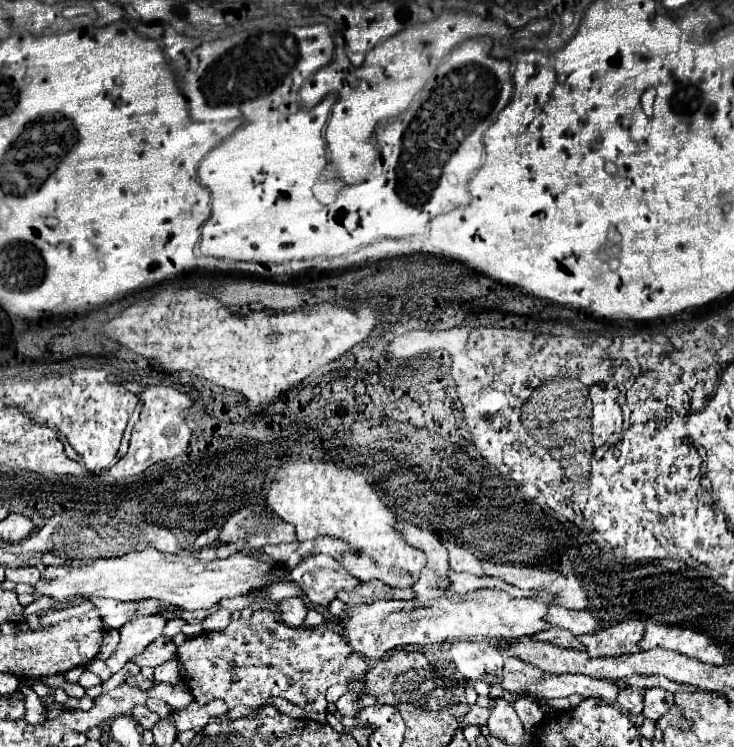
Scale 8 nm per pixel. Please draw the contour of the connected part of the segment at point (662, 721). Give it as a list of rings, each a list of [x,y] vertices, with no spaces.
[[[672,707],[666,715],[662,715],[662,717],[656,721],[656,725],[658,725],[660,729],[666,729],[668,725],[678,725],[678,727],[682,727],[682,729],[688,729],[688,723],[682,719],[678,707]]]

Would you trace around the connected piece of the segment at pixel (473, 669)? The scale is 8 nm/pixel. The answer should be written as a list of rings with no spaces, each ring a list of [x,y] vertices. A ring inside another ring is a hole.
[[[458,641],[450,643],[448,653],[456,669],[468,679],[478,679],[482,675],[500,677],[504,661],[500,657],[500,647],[496,647],[494,643]]]

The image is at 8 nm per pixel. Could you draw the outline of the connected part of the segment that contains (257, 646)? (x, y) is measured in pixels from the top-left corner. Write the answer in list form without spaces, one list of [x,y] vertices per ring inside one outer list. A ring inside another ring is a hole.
[[[268,609],[254,611],[248,621],[236,617],[224,631],[210,631],[194,639],[186,639],[186,643],[178,647],[178,659],[186,669],[186,685],[196,703],[204,705],[212,699],[222,699],[228,703],[230,709],[234,709],[236,705],[258,709],[264,707],[270,697],[282,697],[304,711],[326,711],[326,689],[330,685],[348,685],[352,677],[364,675],[368,671],[364,655],[356,653],[346,637],[342,637],[338,631],[328,627],[290,627]]]

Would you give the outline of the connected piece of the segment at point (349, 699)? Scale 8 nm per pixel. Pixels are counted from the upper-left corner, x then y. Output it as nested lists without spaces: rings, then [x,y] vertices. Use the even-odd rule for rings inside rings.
[[[349,690],[342,695],[336,702],[336,709],[342,716],[354,717],[355,713],[361,710],[360,706],[355,704],[357,693]]]

